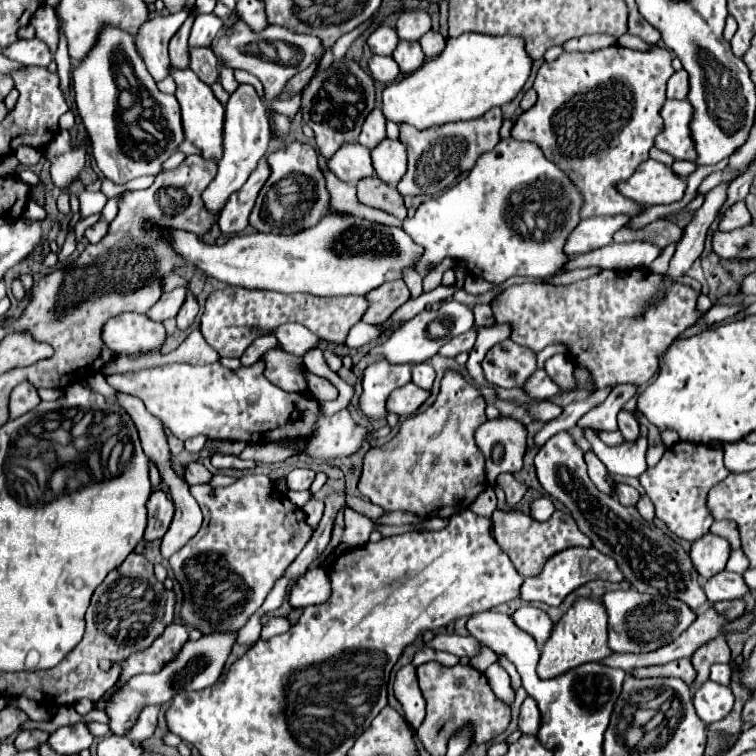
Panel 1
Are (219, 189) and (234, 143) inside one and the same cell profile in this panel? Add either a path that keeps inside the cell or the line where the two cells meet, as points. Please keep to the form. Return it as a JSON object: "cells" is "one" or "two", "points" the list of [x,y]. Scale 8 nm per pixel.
{"cells":"one","points":[[225,166]]}

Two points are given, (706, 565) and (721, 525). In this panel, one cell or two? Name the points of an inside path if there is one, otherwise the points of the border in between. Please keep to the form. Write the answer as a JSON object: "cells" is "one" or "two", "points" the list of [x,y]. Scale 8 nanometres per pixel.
{"cells":"two","points":[[710,531],[711,533],[716,533],[718,536],[723,536],[724,538],[726,538],[726,540],[728,540],[728,542],[730,543],[731,551]]}

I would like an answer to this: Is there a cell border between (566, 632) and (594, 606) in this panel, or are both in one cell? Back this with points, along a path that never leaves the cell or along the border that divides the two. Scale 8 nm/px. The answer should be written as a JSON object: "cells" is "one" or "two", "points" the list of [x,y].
{"cells":"one","points":[[566,631]]}

